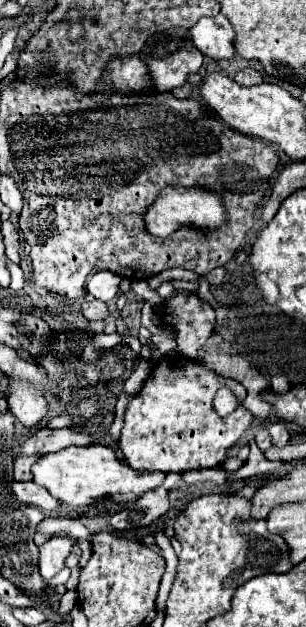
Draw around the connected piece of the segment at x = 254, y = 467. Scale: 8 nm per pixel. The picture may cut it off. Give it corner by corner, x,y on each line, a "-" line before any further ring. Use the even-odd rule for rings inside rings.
254,440
249,441
248,444
250,453
246,463
236,471
231,472
229,479
252,478
258,475
269,475
278,472
282,462
267,460

